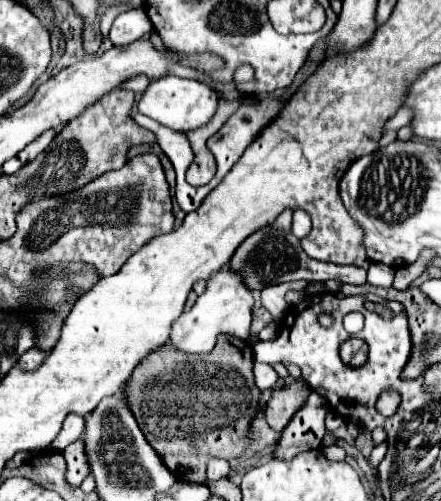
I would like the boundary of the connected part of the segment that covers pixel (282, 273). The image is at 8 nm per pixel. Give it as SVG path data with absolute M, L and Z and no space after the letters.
M285 210L273 224L269 224L265 230L259 230L255 234L251 234L233 254L231 262L227 264L229 268L241 272L245 276L245 284L251 290L263 290L269 284L281 284L281 282L291 282L291 280L317 280L317 282L325 282L325 280L339 280L339 282L347 282L347 284L365 284L367 272L359 266L341 266L341 264L327 264L327 262L319 262L309 258L301 246L299 246L299 238L295 238L291 234L291 210Z

